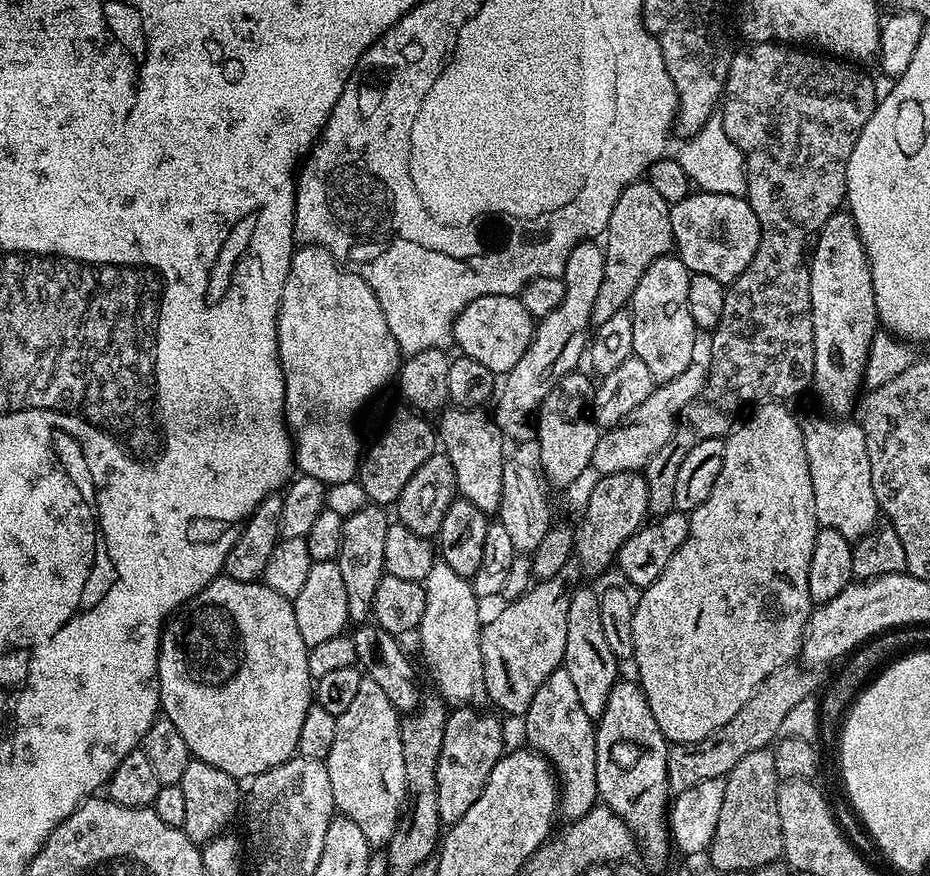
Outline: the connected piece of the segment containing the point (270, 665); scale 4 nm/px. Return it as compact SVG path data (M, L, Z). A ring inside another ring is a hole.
M219 575L211 580L193 600L189 600L165 623L160 633L160 653L158 654L158 678L160 679L160 706L162 715L170 718L174 726L178 726L178 734L186 741L186 746L195 759L210 762L210 766L218 766L218 770L226 770L226 774L237 778L251 778L286 762L297 755L298 733L302 731L302 721L306 718L306 710L314 703L314 681L308 672L308 647L302 642L302 634L298 631L298 618L294 618L293 601L282 594L270 590L262 582L238 582L226 575Z

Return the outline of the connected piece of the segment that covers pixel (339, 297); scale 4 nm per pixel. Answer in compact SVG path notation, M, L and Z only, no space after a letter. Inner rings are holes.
M300 246L293 251L290 270L286 274L286 282L282 286L282 298L280 299L280 309L276 319L276 329L278 330L280 365L284 371L284 419L294 445L295 467L303 475L318 478L325 486L353 479L357 475L362 459L362 444L360 448L360 432L356 429L356 419L359 418L364 403L371 396L378 395L391 380L393 383L402 363L400 347L396 345L396 339L390 334L390 326L382 314L382 306L378 302L378 298L370 290L370 286L366 286L366 282L358 273L345 270L326 249L319 246Z

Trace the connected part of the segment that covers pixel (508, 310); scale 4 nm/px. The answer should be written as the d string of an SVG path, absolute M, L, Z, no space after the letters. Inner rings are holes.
M490 294L482 298L474 298L470 306L458 314L452 327L452 338L455 347L463 355L474 358L474 362L482 362L486 370L494 374L503 374L514 370L518 358L526 354L532 341L534 318L522 306L519 296L503 296ZM460 347L460 348L459 348Z

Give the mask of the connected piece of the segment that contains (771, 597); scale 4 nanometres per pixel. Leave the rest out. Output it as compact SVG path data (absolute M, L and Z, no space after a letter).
M765 402L755 409L756 412L748 421L737 423L736 427L728 433L724 440L724 449L726 450L726 458L722 458L722 470L718 474L718 482L714 482L714 490L710 494L710 498L706 498L706 502L702 502L702 506L695 508L688 516L688 537L686 542L682 542L682 546L674 554L674 558L670 558L670 562L666 562L666 566L662 570L662 574L649 586L639 593L638 599L634 604L634 650L631 659L636 660L636 672L640 688L646 694L646 702L650 706L650 714L654 714L654 722L658 722L658 730L662 730L664 739L669 745L673 744L701 744L710 734L717 732L722 726L726 726L726 722L730 722L730 718L734 718L734 714L738 714L738 710L742 710L742 706L746 706L746 702L754 694L754 690L758 687L771 672L779 668L791 665L792 659L797 659L800 651L800 642L804 638L804 627L808 625L808 619L814 607L814 601L810 594L810 554L814 554L814 538L818 531L816 523L816 511L814 510L814 486L810 482L810 466L808 465L808 455L806 454L806 446L804 445L804 430L801 421L796 421L794 413L788 409L789 405L784 402Z

